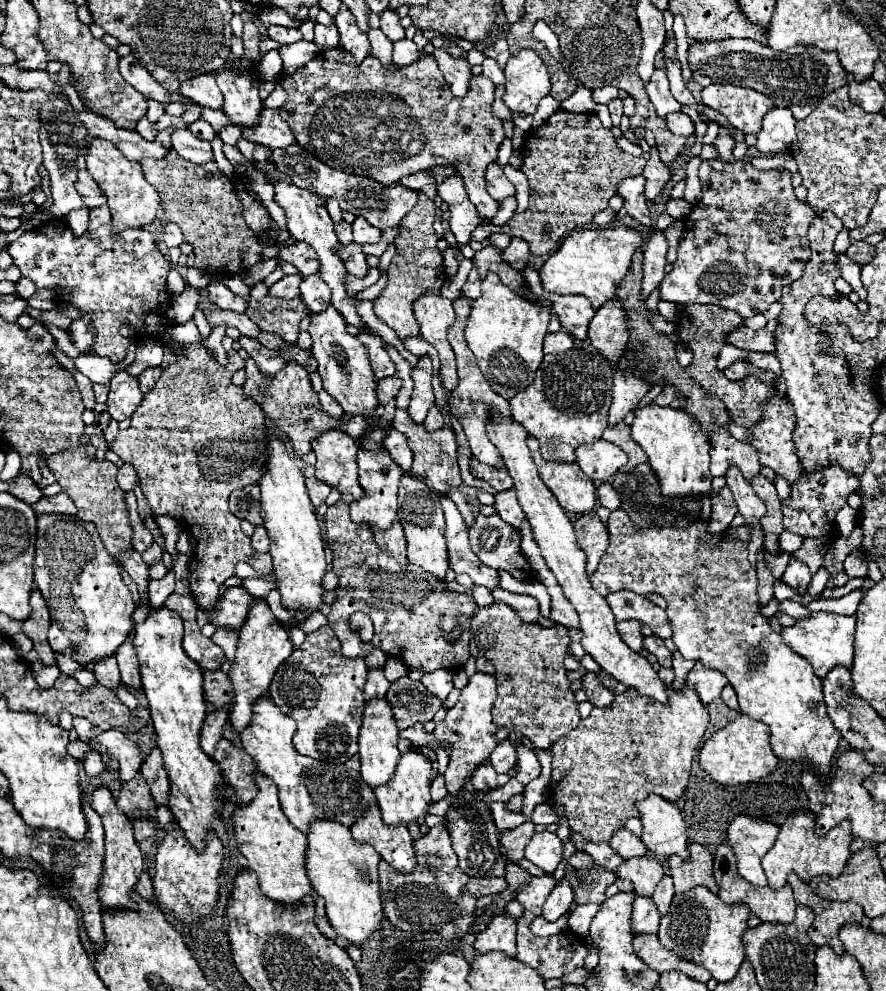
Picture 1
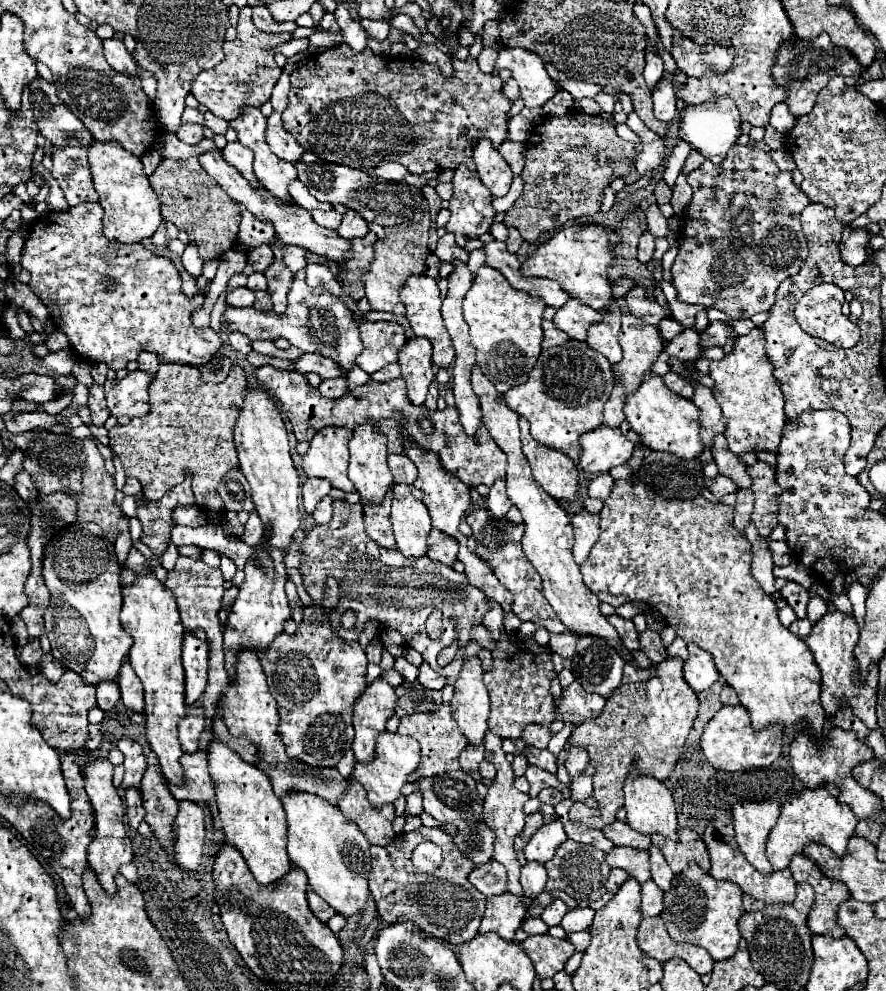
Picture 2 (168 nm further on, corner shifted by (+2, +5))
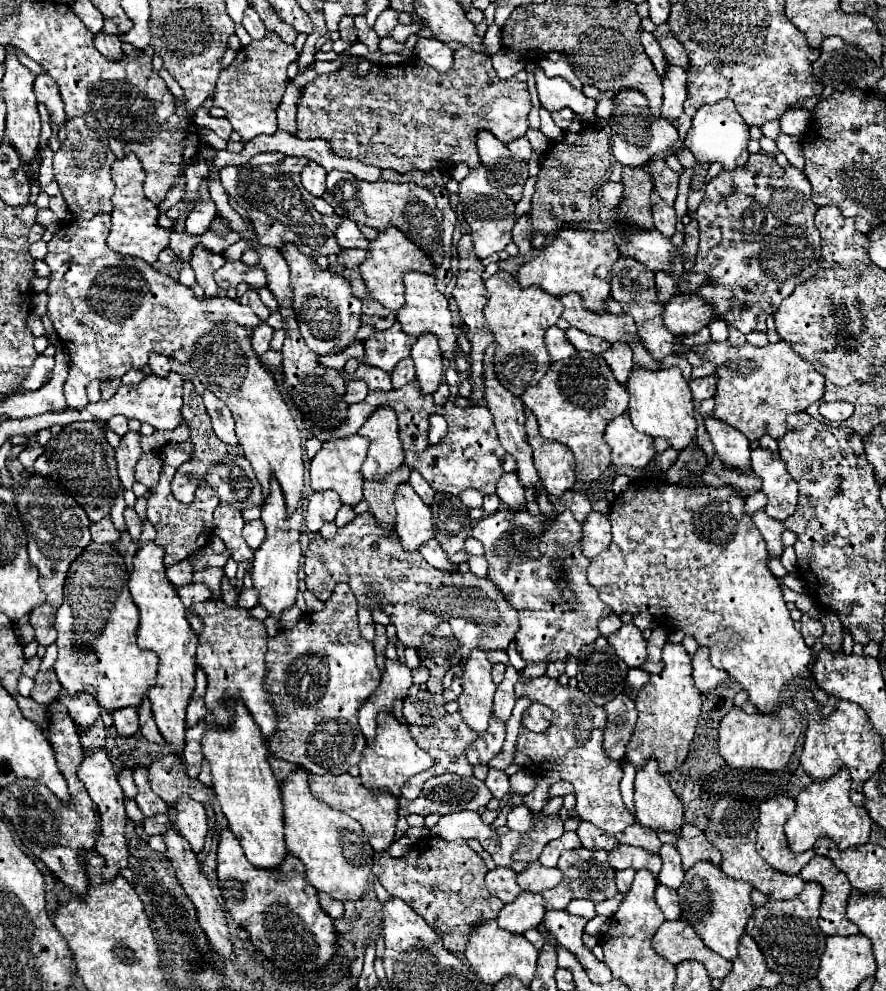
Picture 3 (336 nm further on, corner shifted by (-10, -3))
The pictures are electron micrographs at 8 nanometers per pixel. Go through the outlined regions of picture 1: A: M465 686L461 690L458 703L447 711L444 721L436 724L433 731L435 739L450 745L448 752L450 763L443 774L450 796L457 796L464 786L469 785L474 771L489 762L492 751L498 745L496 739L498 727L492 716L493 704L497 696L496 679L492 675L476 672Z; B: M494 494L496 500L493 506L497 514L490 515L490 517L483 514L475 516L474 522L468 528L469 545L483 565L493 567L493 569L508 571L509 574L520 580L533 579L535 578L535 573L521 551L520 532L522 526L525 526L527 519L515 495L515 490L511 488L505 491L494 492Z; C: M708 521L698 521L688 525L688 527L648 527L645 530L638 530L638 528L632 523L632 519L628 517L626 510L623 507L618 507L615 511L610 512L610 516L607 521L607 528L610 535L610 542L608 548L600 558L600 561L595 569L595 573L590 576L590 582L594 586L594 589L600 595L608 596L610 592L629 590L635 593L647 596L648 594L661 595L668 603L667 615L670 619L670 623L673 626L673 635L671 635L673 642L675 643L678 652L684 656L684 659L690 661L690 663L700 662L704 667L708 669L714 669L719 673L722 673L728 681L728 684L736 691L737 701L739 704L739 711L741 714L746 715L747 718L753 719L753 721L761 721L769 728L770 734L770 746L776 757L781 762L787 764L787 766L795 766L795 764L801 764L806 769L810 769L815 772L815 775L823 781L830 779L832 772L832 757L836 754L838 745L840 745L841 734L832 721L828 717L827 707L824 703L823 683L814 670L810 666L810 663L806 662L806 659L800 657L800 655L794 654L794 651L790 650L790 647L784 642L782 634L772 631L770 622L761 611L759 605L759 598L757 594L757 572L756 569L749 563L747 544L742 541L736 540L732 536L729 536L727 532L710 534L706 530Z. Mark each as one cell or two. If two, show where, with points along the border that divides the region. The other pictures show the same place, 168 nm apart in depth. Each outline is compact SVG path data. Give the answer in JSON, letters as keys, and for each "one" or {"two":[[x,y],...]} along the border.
{"A":"one","B":{"two":[[496,514],[508,524],[519,532]]},"C":"one"}

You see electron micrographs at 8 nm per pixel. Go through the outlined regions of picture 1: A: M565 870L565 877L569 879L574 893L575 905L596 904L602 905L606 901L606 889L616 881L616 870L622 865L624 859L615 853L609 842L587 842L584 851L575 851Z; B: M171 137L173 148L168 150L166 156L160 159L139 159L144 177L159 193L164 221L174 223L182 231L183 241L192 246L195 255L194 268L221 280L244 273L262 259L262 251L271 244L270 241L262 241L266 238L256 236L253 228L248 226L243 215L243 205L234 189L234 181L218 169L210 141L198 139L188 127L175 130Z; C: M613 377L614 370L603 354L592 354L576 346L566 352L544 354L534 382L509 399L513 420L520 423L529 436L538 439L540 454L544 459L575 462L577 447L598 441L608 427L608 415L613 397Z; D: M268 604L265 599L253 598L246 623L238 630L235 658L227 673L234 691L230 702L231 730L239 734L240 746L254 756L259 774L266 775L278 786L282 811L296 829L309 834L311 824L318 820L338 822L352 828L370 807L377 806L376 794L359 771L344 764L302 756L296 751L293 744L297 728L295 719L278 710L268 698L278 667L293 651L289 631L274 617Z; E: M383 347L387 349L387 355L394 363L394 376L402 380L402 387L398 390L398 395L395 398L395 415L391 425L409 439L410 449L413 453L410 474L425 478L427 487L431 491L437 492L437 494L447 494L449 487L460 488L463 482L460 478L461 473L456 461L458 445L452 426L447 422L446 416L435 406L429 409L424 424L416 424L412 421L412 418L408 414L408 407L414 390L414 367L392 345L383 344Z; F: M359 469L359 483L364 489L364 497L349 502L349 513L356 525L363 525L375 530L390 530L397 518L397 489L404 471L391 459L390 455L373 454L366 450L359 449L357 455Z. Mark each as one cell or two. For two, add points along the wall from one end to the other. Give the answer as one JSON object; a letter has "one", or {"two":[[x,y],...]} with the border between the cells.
{"A":{"two":[[584,851],[596,863],[614,874]]},"B":{"two":[[172,149],[175,149],[184,158],[198,164],[213,160]]},"C":"one","D":{"two":[[267,697],[263,697],[253,707],[253,714],[249,725],[239,734]]},"E":{"two":[[446,421],[441,428],[432,431],[427,430],[423,424]]},"F":"one"}

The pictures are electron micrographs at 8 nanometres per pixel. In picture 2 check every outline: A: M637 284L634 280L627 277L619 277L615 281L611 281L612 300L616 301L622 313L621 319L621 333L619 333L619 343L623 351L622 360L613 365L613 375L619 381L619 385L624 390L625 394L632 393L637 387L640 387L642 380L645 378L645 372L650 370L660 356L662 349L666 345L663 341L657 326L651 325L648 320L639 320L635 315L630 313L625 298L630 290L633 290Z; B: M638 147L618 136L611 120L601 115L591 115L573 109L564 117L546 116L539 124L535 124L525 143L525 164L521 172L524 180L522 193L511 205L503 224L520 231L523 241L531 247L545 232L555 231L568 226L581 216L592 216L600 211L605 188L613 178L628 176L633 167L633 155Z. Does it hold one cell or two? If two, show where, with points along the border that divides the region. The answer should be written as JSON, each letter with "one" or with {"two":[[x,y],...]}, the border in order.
{"A":"one","B":"one"}

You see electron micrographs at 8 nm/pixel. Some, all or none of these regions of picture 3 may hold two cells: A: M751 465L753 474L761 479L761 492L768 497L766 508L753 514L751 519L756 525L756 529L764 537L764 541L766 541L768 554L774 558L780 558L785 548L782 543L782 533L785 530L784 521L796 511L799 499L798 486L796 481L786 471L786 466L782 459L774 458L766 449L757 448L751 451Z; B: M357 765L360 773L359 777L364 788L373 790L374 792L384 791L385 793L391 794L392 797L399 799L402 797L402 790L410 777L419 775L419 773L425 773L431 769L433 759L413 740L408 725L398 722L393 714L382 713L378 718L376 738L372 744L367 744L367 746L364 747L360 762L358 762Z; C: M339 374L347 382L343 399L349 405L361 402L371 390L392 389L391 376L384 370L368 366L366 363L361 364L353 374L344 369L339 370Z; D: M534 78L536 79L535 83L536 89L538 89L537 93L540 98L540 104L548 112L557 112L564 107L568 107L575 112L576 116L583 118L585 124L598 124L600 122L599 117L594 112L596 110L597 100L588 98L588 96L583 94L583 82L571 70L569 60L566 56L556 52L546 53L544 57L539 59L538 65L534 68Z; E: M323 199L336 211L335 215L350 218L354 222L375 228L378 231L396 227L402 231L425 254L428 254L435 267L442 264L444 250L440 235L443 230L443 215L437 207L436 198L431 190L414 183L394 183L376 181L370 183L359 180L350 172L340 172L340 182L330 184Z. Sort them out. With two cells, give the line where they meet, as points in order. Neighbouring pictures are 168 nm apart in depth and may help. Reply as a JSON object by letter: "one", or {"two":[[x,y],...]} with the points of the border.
{"A":{"two":[[765,509],[767,515],[783,523]]},"B":"one","C":{"two":[[347,382],[353,378],[359,378],[369,390]]},"D":{"two":[[538,64],[548,76],[561,76],[581,91]]},"E":"one"}

